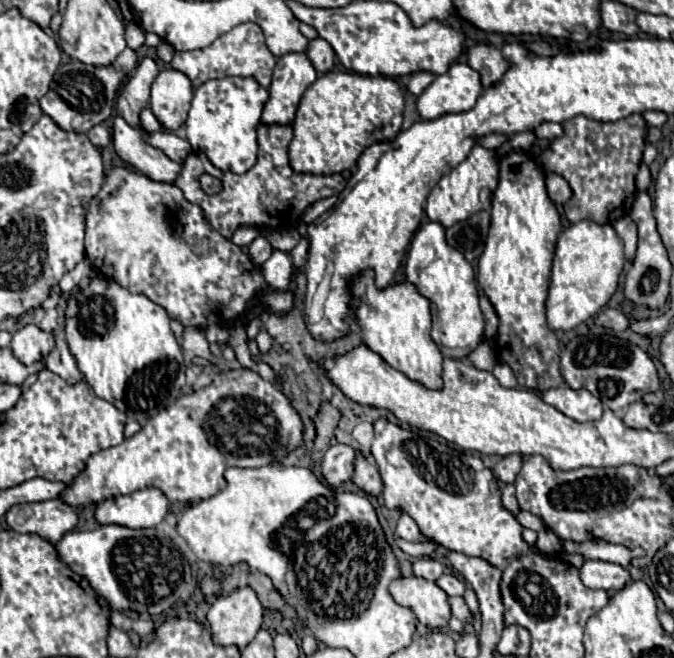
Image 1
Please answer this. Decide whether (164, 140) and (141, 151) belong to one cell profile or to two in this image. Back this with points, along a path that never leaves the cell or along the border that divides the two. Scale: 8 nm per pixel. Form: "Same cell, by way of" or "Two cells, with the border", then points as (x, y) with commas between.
Two cells, with the border (146, 134), (146, 140), (153, 148), (162, 150), (170, 160), (182, 165)

